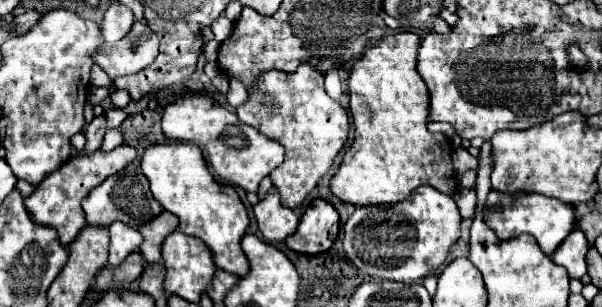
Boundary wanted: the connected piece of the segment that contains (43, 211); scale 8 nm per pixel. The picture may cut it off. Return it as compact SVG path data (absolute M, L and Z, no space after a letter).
M121 144L111 152L103 152L103 150L95 150L93 154L79 152L77 156L69 158L69 162L65 162L65 166L61 166L61 170L55 170L53 174L49 174L35 188L35 192L29 198L25 198L25 206L31 214L31 218L37 224L53 226L61 234L61 242L69 244L85 228L85 212L81 208L83 198L91 192L91 188L99 186L107 176L117 174L123 168L127 168L135 158L137 158L137 150L127 144Z

